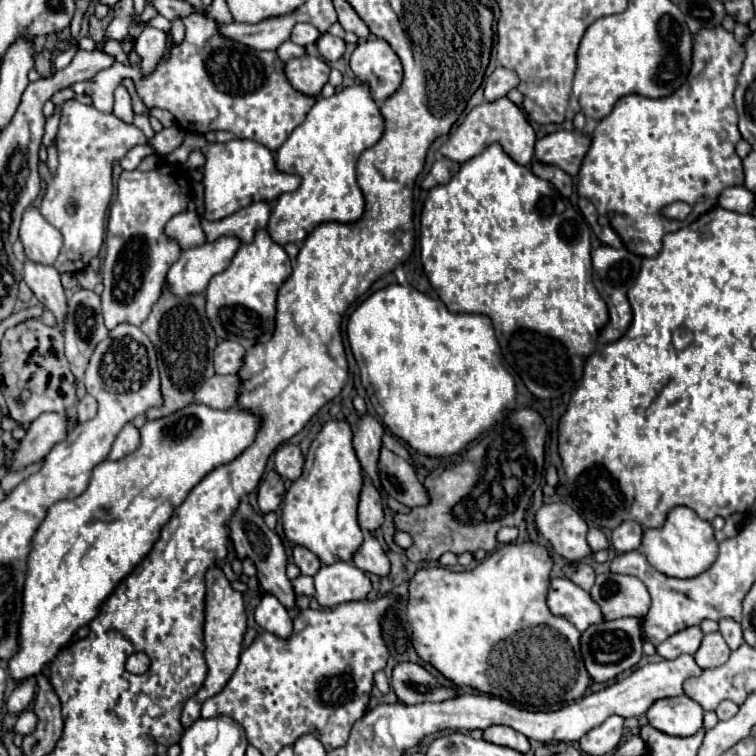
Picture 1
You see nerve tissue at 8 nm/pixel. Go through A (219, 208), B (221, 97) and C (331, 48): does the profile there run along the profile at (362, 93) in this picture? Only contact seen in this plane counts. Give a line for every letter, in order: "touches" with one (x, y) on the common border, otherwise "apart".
A: touches (290, 174)
B: touches (298, 125)
C: apart

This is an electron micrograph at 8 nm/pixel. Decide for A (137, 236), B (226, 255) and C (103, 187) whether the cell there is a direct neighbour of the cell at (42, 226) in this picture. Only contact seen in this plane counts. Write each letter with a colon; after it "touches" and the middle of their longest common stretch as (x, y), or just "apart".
A: apart
B: apart
C: touches (55, 227)

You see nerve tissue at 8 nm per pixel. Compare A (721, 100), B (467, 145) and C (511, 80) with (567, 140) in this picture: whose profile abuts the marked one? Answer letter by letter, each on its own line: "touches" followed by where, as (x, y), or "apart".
A: touches (585, 154)
B: touches (533, 148)
C: apart

